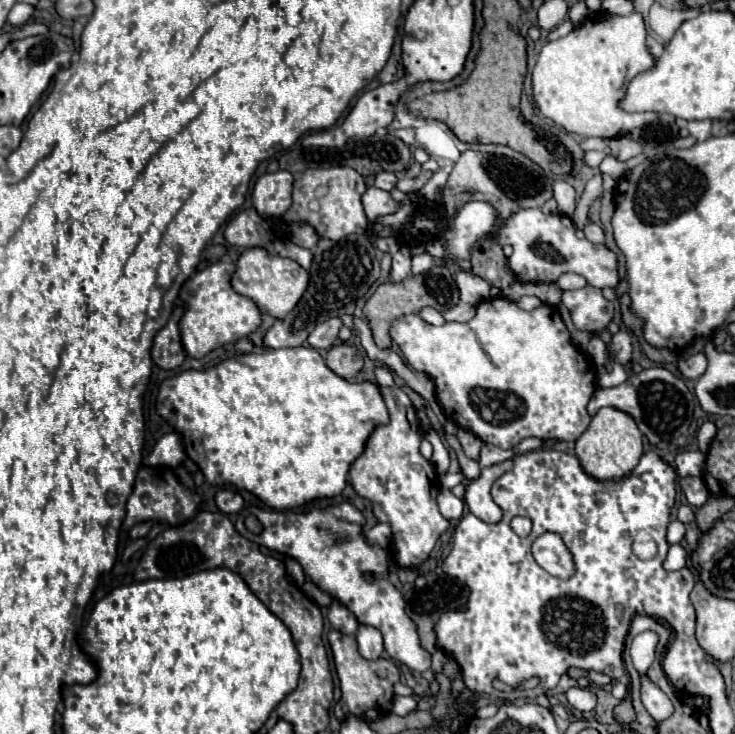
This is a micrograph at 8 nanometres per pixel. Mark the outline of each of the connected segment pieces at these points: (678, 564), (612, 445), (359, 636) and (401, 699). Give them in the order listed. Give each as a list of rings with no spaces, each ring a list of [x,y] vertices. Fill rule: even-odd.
[[[674,544],[674,546],[670,546],[670,550],[668,550],[664,568],[668,568],[668,570],[680,570],[680,568],[686,566],[686,562],[688,562],[688,552],[686,552],[686,548],[684,548],[682,544]]]
[[[600,408],[588,430],[576,440],[576,458],[580,460],[584,472],[594,480],[618,480],[632,472],[642,456],[642,432],[638,430],[632,416],[616,408]]]
[[[360,626],[356,632],[356,640],[358,640],[358,650],[360,654],[382,654],[384,652],[384,644],[382,644],[382,636],[376,628],[372,626]]]
[[[394,696],[392,700],[392,712],[398,716],[406,716],[412,710],[416,710],[416,700],[412,696]]]

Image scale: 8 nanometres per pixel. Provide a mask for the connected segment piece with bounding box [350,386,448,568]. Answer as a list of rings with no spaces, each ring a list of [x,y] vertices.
[[[380,386],[380,394],[386,402],[390,420],[388,424],[376,426],[368,436],[364,452],[350,468],[350,482],[360,496],[372,502],[376,520],[392,526],[398,566],[416,568],[430,556],[436,540],[448,528],[448,520],[440,514],[436,504],[440,490],[438,474],[418,450],[422,442],[422,428],[410,398],[398,386]]]

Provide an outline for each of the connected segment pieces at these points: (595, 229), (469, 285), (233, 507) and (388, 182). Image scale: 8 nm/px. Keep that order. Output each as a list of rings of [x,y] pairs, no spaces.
[[[586,224],[584,226],[584,234],[586,234],[586,238],[592,242],[592,244],[602,244],[604,242],[604,232],[602,232],[602,228],[598,226],[598,224]]]
[[[460,270],[456,276],[456,284],[460,290],[460,300],[472,306],[490,298],[490,284],[480,276],[474,276],[470,270]]]
[[[220,490],[216,494],[216,506],[226,514],[234,514],[234,512],[240,512],[240,508],[244,506],[244,500],[240,494],[232,490]]]
[[[380,172],[380,174],[376,176],[374,186],[376,186],[376,188],[380,188],[380,190],[390,192],[390,190],[396,186],[396,182],[398,182],[398,178],[396,178],[392,172]]]

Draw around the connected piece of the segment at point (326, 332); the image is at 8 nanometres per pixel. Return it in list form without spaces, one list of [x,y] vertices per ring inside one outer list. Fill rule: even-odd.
[[[332,318],[332,320],[326,320],[324,324],[318,324],[312,334],[308,336],[308,344],[316,350],[320,348],[332,348],[336,338],[338,338],[338,332],[342,328],[342,320],[340,318]]]

